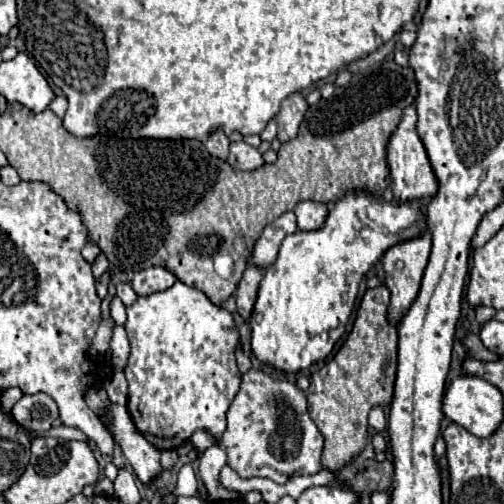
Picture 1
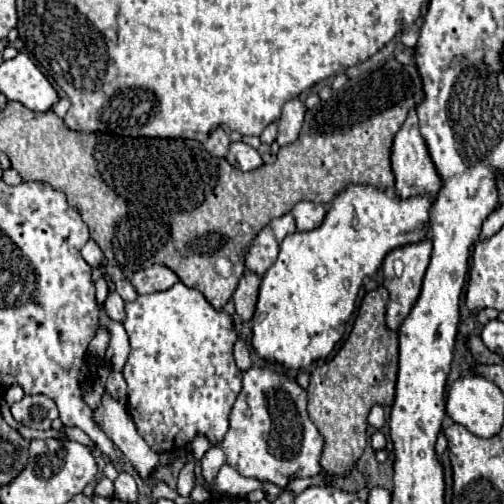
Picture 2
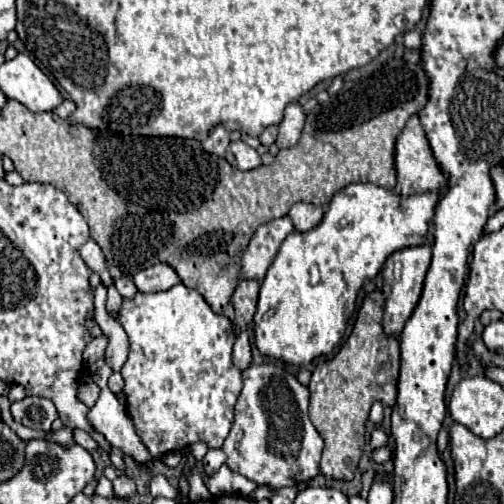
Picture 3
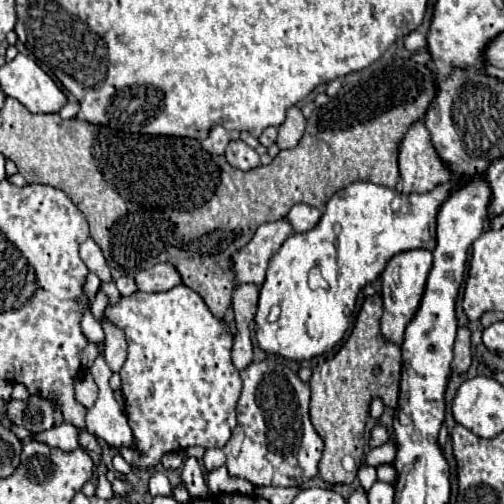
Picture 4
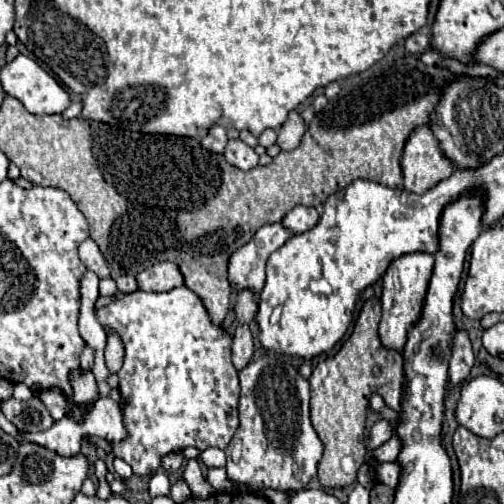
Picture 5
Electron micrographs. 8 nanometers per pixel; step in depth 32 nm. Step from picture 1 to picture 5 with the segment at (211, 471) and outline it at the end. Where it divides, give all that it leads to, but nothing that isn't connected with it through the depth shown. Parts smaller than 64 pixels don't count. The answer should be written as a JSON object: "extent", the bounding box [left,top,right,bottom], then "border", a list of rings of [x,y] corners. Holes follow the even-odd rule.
{"extent":[200,448,226,468],"border":[[[206,448],[200,452],[200,460],[210,468],[210,466],[224,466],[226,454],[220,448]]]}

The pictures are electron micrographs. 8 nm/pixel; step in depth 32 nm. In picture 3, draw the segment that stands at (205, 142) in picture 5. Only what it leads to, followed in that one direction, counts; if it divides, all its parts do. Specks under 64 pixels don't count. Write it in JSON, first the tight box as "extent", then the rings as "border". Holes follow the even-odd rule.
{"extent":[202,126,230,156],"border":[[[216,126],[216,128],[212,128],[208,140],[202,142],[202,148],[204,148],[208,154],[224,156],[228,144],[230,144],[230,134],[228,134],[222,126]]]}

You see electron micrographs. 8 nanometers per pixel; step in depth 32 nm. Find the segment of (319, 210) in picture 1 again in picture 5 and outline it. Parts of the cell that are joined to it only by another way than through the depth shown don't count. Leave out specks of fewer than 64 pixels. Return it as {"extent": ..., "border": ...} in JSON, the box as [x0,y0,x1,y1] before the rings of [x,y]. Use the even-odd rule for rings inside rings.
{"extent":[282,206,318,234],"border":[[[296,206],[292,208],[284,220],[282,220],[282,226],[288,228],[292,234],[302,234],[310,228],[314,228],[318,222],[318,212],[316,208],[308,208],[308,206]]]}

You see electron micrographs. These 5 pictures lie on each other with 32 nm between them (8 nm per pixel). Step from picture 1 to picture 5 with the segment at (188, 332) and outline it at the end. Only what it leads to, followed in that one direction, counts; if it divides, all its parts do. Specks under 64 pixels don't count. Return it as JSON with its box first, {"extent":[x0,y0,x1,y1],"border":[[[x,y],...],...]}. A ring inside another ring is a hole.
{"extent":[96,286,240,476],"border":[[[180,286],[180,288],[174,288],[170,292],[162,292],[162,294],[156,294],[156,292],[142,292],[142,290],[136,290],[128,296],[124,296],[122,300],[116,300],[114,304],[110,306],[104,306],[104,308],[98,308],[96,312],[96,320],[102,324],[102,328],[106,330],[106,334],[118,334],[122,344],[124,344],[124,364],[118,372],[118,388],[120,388],[120,396],[122,396],[122,402],[120,402],[120,410],[122,410],[122,422],[124,422],[124,428],[126,428],[126,438],[120,440],[120,442],[112,442],[112,452],[116,458],[122,458],[124,462],[128,462],[134,470],[136,476],[150,476],[154,474],[158,468],[160,468],[160,462],[166,454],[170,452],[182,452],[184,448],[188,446],[194,446],[194,448],[208,448],[208,446],[216,446],[216,448],[226,448],[232,440],[232,436],[236,434],[238,430],[238,396],[240,396],[240,386],[238,386],[238,372],[236,368],[232,366],[232,360],[230,360],[230,344],[232,344],[232,338],[226,334],[224,328],[220,326],[214,326],[206,308],[202,306],[200,298],[188,290],[186,286]]]}

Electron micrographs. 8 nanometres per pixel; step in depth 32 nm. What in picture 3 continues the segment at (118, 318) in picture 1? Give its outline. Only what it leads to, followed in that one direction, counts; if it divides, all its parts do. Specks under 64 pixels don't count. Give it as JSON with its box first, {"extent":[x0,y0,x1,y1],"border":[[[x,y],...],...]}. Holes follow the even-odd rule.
{"extent":[106,284,122,316],"border":[[[114,284],[106,286],[106,290],[108,290],[108,304],[106,304],[106,310],[114,316],[116,308],[120,308],[120,300],[122,300],[122,296],[120,296],[120,292],[116,290],[116,286],[114,286]]]}

